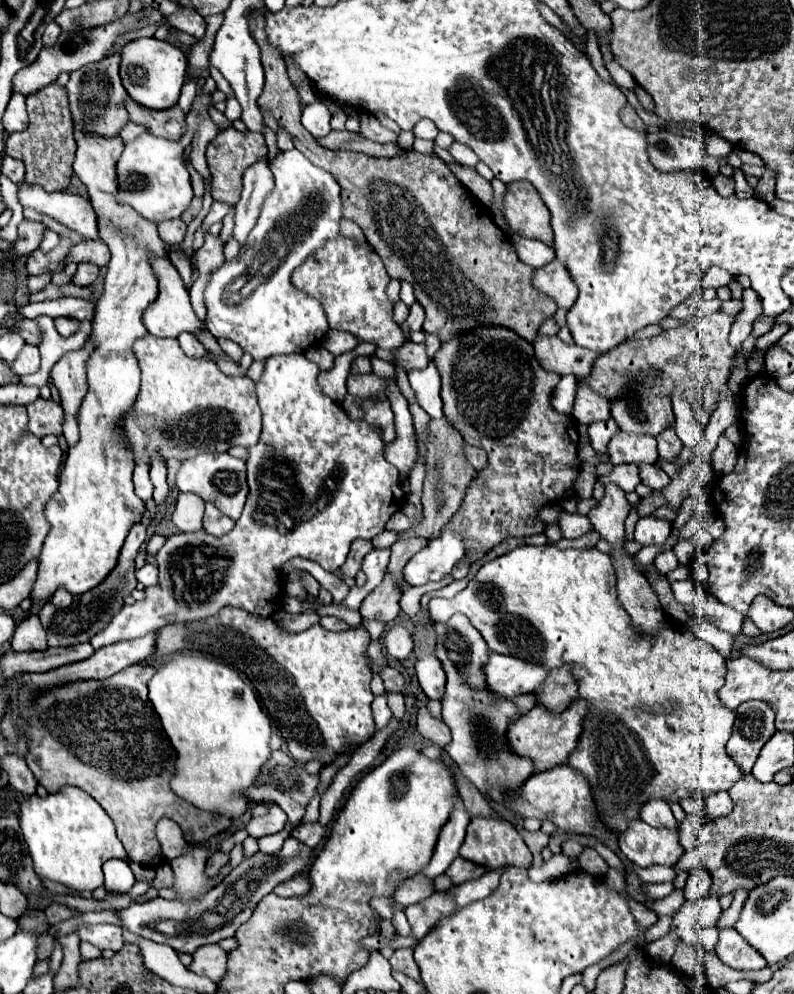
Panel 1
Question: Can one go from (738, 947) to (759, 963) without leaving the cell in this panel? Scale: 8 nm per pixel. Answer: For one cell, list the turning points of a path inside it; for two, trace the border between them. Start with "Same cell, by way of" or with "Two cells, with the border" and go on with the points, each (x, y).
Same cell, by way of (745, 947)

